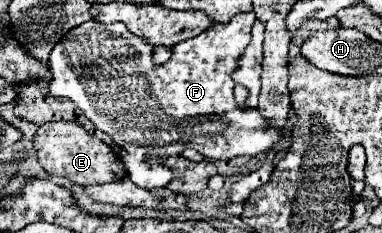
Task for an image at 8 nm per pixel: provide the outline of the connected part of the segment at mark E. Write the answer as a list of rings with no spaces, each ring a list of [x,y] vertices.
[[[72,133],[72,135],[36,135],[34,147],[38,153],[38,163],[48,175],[64,177],[74,185],[100,185],[110,181],[122,181],[128,177],[124,161],[92,133]]]

